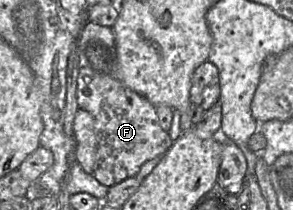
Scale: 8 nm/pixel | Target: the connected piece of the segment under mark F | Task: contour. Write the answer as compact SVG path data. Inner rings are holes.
M86 23L78 38L78 47L77 102L79 108L93 116L98 141L92 175L99 183L110 188L135 177L147 161L163 157L174 141L161 128L155 106L118 78L118 54L112 27Z

